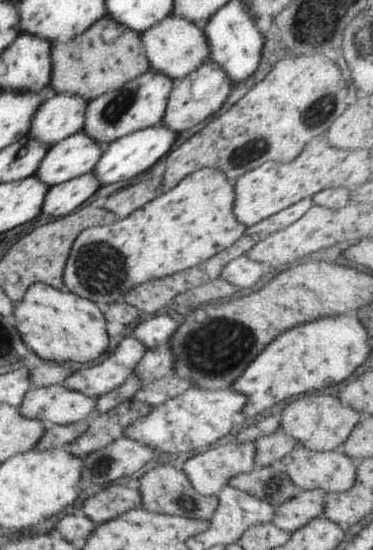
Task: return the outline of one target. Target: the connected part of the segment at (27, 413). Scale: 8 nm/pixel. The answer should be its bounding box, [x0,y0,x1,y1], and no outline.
[18,384,95,425]

